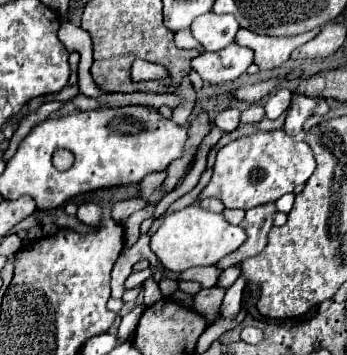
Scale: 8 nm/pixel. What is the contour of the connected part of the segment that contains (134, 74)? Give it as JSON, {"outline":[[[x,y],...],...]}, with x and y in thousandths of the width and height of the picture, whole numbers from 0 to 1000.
{"outline":[[[386,166],[380,177],[380,200],[375,217],[386,234],[409,234],[409,228],[461,228],[461,234],[490,234],[496,217],[484,206],[478,189],[415,172],[415,166]]]}

